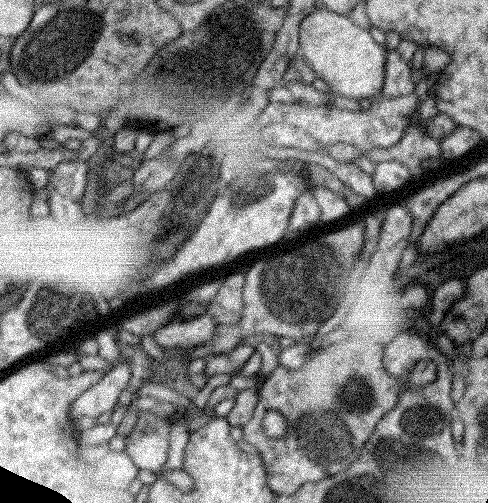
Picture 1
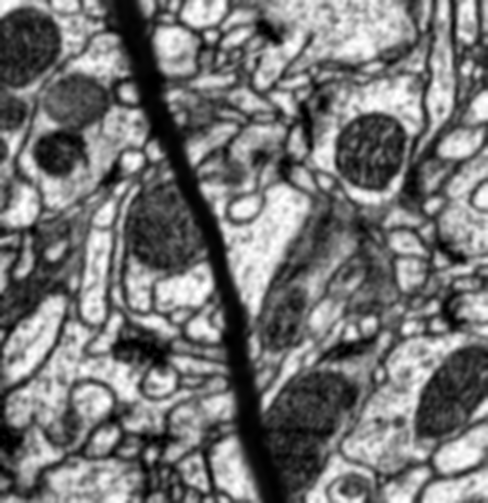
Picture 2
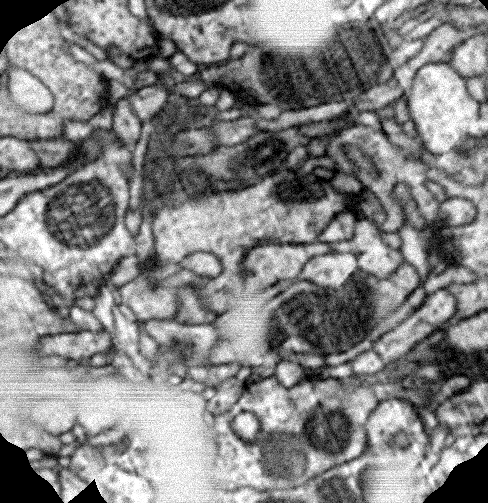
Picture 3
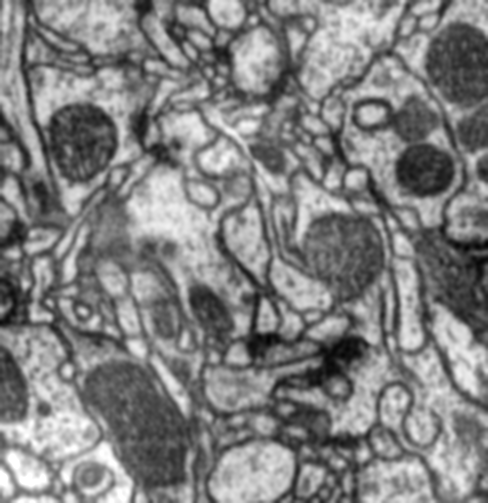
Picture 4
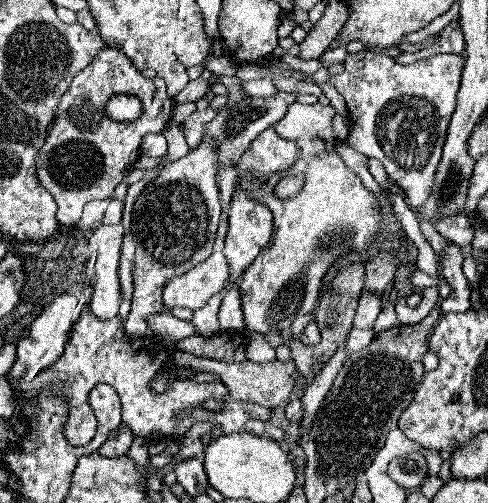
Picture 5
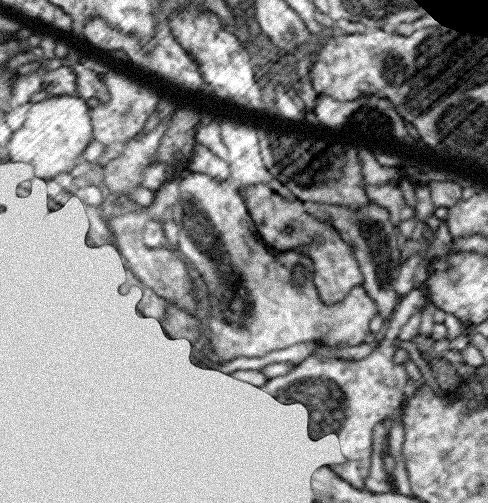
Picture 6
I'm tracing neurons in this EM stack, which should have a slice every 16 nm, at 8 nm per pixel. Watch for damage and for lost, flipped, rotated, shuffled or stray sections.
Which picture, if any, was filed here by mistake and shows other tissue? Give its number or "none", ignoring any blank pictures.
none

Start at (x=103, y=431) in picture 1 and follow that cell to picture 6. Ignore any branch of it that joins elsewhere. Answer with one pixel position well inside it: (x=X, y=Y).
(x=471, y=356)

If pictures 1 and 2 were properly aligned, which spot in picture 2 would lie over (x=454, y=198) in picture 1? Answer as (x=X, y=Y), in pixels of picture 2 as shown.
(x=44, y=353)

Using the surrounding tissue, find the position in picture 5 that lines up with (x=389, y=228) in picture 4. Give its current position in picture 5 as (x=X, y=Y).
(x=122, y=195)

